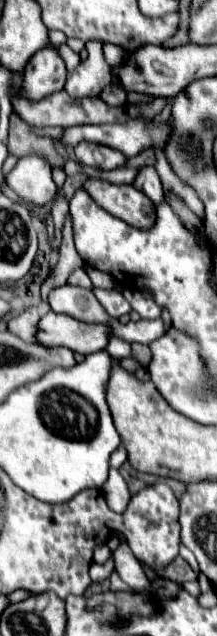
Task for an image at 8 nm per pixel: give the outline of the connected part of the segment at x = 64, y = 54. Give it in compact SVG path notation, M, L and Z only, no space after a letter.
M51 44L51 48L55 48L55 52L63 58L63 62L67 64L67 70L69 70L69 72L79 64L79 54L75 54L67 44L59 44L59 46Z

